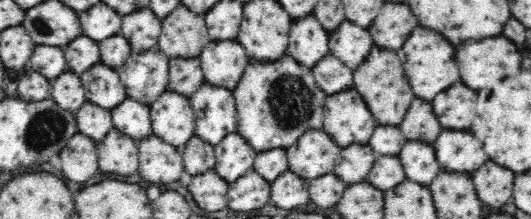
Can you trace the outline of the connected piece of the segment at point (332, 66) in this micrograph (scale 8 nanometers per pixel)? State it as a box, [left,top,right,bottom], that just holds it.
[312,54,354,96]

